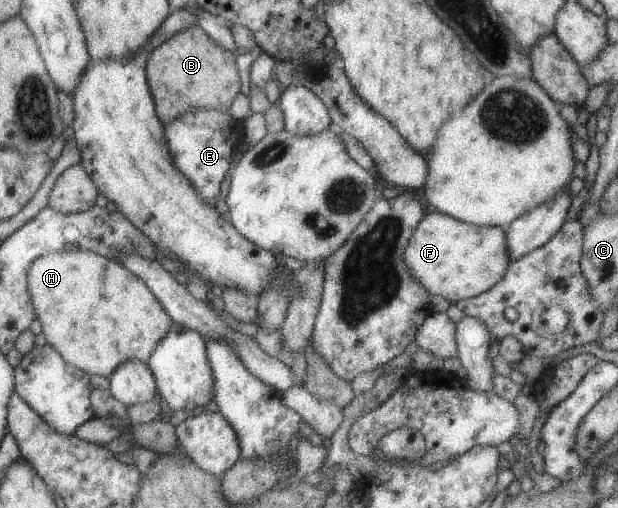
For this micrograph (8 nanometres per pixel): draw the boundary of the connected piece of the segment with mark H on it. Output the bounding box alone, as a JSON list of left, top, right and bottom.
[28,250,174,378]

